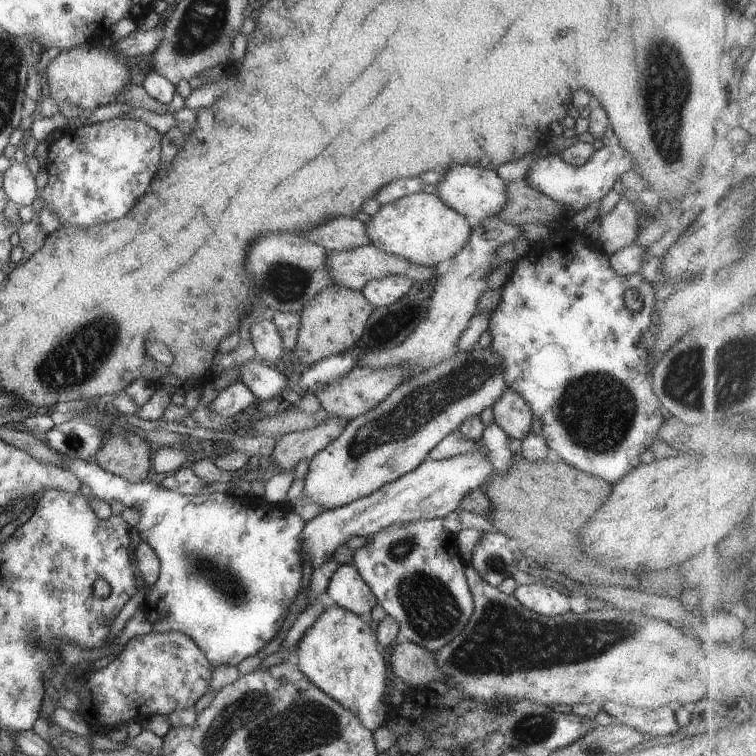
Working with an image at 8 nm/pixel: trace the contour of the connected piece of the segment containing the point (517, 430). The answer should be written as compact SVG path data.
M511 390L500 394L492 404L494 423L498 424L509 438L523 438L530 433L532 420L535 418L529 404Z

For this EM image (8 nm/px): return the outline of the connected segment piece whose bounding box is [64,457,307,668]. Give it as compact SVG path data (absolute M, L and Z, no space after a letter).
M64 457L64 466L78 477L81 484L90 488L92 497L99 499L101 504L109 504L114 502L114 500L118 500L118 502L122 502L122 504L128 508L136 508L141 515L140 522L134 527L136 540L146 542L146 544L156 552L156 556L158 556L158 560L160 560L158 580L148 589L144 596L144 602L142 602L140 606L142 612L144 612L144 616L146 616L148 622L150 622L150 626L152 626L152 631L178 631L183 632L186 636L190 636L198 645L198 648L204 652L204 656L206 656L213 668L218 668L218 666L222 666L222 664L238 666L239 662L242 662L242 660L248 658L248 656L254 656L278 634L286 618L289 604L291 601L294 601L298 590L300 590L300 584L302 584L302 532L304 532L304 526L306 526L307 522L304 522L300 515L294 511L294 508L250 499L244 501L245 498L234 496L234 494L228 491L222 493L212 492L212 494L208 492L208 494L200 494L200 496L183 495L158 486L156 481L128 482L128 480L122 478L122 476L102 470L101 466L98 466L98 464L94 462L87 462L80 459L74 460L74 458Z

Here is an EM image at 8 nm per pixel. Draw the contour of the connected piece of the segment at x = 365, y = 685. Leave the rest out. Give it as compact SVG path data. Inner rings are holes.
M327 602L327 608L298 642L294 655L300 670L312 684L338 700L346 710L356 712L360 724L373 733L386 724L390 708L384 702L389 692L388 666L378 643L367 617Z

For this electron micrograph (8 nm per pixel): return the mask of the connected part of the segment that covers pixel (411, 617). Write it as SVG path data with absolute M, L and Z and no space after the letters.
M435 518L396 522L368 538L368 544L356 549L352 556L362 580L370 586L377 604L400 624L403 640L419 644L430 652L438 652L462 632L473 614L472 593L465 576L466 562L459 555L456 535L446 530L443 519Z

